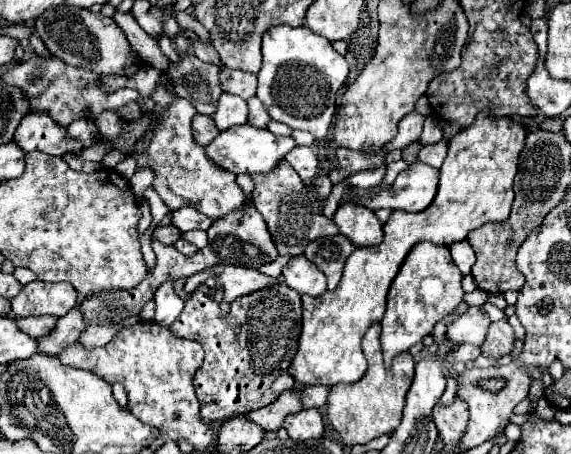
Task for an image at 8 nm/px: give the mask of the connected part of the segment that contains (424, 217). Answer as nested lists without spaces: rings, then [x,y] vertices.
[[[481,111],[481,113],[477,115],[473,127],[467,127],[467,129],[459,131],[459,133],[449,141],[447,157],[445,157],[445,161],[443,161],[443,167],[439,169],[439,173],[441,173],[441,175],[439,175],[439,189],[437,189],[437,195],[435,195],[433,203],[431,203],[425,211],[419,211],[419,213],[393,211],[391,217],[389,217],[389,221],[383,225],[383,233],[385,233],[383,243],[379,243],[379,245],[375,245],[375,247],[357,247],[357,251],[353,251],[353,255],[347,259],[347,265],[345,265],[345,271],[343,271],[343,277],[341,277],[341,283],[337,285],[337,289],[325,291],[325,293],[319,295],[319,297],[311,297],[311,295],[303,295],[303,297],[301,297],[301,299],[303,299],[303,329],[301,329],[301,337],[299,337],[297,355],[293,357],[293,361],[291,361],[291,365],[289,365],[289,373],[291,373],[297,381],[301,381],[303,385],[337,385],[337,383],[353,383],[353,381],[357,381],[357,379],[361,379],[361,377],[365,375],[365,371],[367,371],[367,359],[365,359],[365,355],[363,355],[363,351],[361,351],[361,339],[363,339],[365,331],[367,331],[373,323],[379,323],[379,321],[383,319],[385,301],[387,301],[385,297],[387,297],[389,283],[395,279],[395,275],[397,275],[399,267],[403,265],[407,253],[409,253],[417,243],[421,243],[421,241],[429,241],[429,243],[435,243],[435,245],[445,245],[445,247],[449,247],[449,245],[453,245],[453,243],[457,243],[457,241],[463,241],[469,231],[473,231],[473,229],[477,229],[477,227],[481,227],[481,225],[485,225],[485,223],[501,223],[501,221],[505,221],[505,219],[509,217],[511,203],[513,203],[513,187],[511,187],[511,185],[513,185],[513,177],[515,177],[515,173],[517,173],[517,159],[519,159],[519,151],[523,149],[523,145],[525,145],[525,129],[523,129],[521,123],[513,123],[511,119],[495,119],[495,117],[491,117],[487,111]]]

